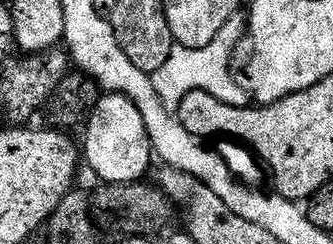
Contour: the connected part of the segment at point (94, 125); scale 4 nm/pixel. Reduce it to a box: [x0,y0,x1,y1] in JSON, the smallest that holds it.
[84,93,152,185]

